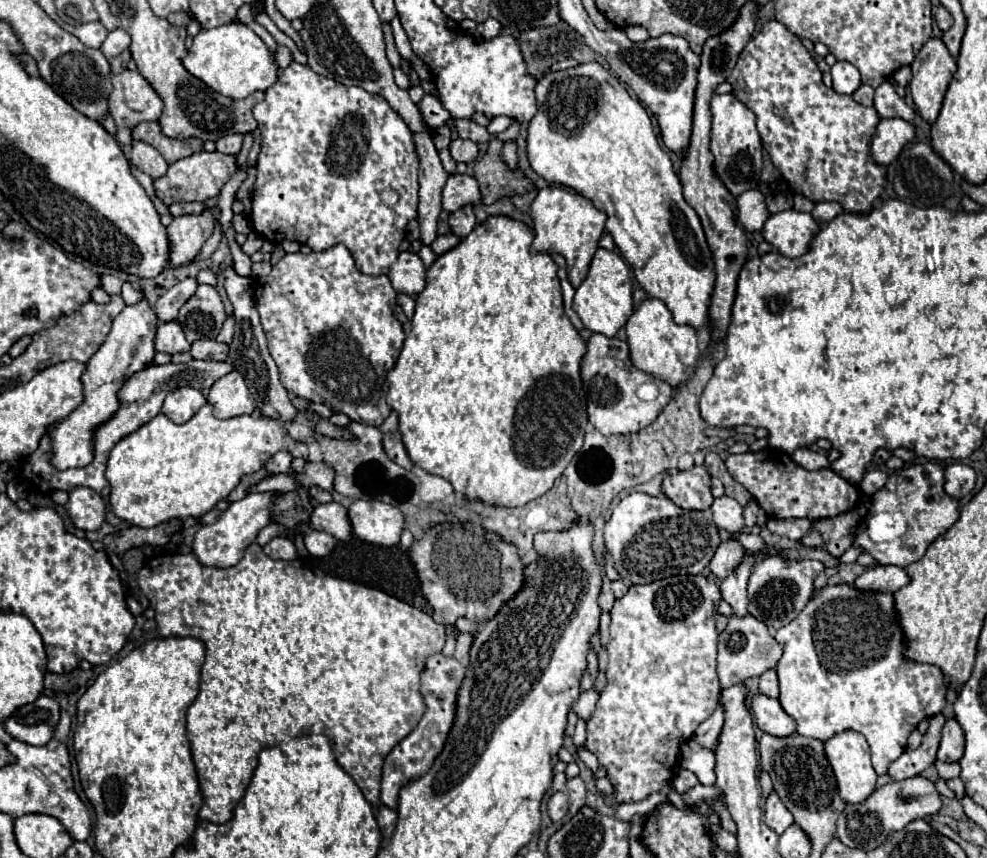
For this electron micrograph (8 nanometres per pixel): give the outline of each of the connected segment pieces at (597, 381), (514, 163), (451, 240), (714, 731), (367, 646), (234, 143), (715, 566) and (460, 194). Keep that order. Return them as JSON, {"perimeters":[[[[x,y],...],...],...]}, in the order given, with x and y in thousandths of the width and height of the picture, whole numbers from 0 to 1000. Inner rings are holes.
{"perimeters":[[[[603,388],[595,400],[595,411],[589,425],[589,439],[591,439],[591,451],[595,456],[597,491],[611,507],[637,507],[653,500],[658,493],[662,493],[662,488],[666,488],[670,474],[674,474],[684,458],[684,453],[678,446],[647,432],[639,423],[637,402],[633,397],[627,397],[625,393],[613,393],[607,388]],[[653,444],[662,444],[668,451],[668,460],[660,470],[649,467],[643,458],[645,451]]],[[[512,164],[510,167],[510,190],[516,195],[516,197],[526,197],[526,183],[524,183],[524,167],[522,164]]],[[[453,272],[453,274],[445,274],[439,283],[437,283],[437,290],[439,290],[439,295],[443,295],[443,297],[447,297],[447,295],[451,295],[451,293],[455,293],[455,290],[459,290],[463,283],[465,283],[467,279],[463,276],[463,274],[459,274],[459,272]]],[[[728,819],[728,824],[724,826],[724,831],[722,831],[714,843],[708,845],[708,850],[704,852],[702,861],[704,861],[708,868],[720,873],[720,871],[726,866],[726,861],[728,861],[733,840],[735,840],[735,826],[733,826],[730,819]]],[[[258,633],[250,638],[246,652],[234,663],[206,661],[198,652],[198,647],[194,647],[194,645],[189,645],[189,647],[175,645],[175,647],[161,647],[152,652],[147,656],[147,661],[141,666],[139,672],[141,672],[143,689],[149,693],[149,698],[153,700],[153,707],[157,710],[161,742],[163,745],[198,742],[198,745],[204,745],[208,749],[208,756],[210,756],[208,775],[204,780],[202,810],[189,829],[189,859],[194,866],[194,878],[196,878],[196,887],[198,887],[200,906],[202,906],[202,920],[206,924],[206,941],[202,945],[204,955],[214,957],[214,959],[230,959],[234,955],[238,938],[244,934],[244,929],[248,927],[248,920],[254,913],[256,899],[262,889],[260,882],[262,882],[264,873],[276,867],[276,869],[279,867],[283,869],[284,865],[293,864],[305,854],[319,854],[319,852],[333,857],[335,864],[341,866],[337,871],[337,875],[341,880],[343,892],[360,908],[360,913],[364,915],[364,920],[368,922],[368,927],[372,929],[372,934],[376,938],[384,936],[384,913],[386,913],[388,887],[390,887],[392,878],[408,859],[412,859],[418,852],[418,847],[425,843],[425,838],[431,829],[429,812],[425,810],[425,784],[429,780],[431,766],[445,761],[449,756],[451,742],[453,742],[449,728],[443,728],[433,714],[408,703],[408,700],[384,689],[384,686],[335,672],[329,666],[319,663],[319,661],[311,663],[311,661],[303,659],[303,654],[277,654]]],[[[230,157],[230,160],[224,160],[220,164],[220,176],[222,178],[228,178],[228,181],[240,183],[240,178],[244,176],[244,162],[246,162],[246,157]]],[[[735,628],[726,638],[726,642],[718,656],[718,663],[726,670],[726,675],[735,675],[739,670],[739,666],[747,663],[747,656],[751,656],[751,652],[753,652],[753,638],[743,628]]],[[[455,204],[451,218],[449,218],[449,244],[459,248],[465,241],[473,239],[473,237],[485,237],[487,227],[485,227],[485,216],[481,211],[481,206],[475,204]]]]}

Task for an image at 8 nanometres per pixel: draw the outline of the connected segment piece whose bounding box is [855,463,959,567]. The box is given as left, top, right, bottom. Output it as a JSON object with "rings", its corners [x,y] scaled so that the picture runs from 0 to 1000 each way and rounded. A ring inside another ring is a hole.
{"rings":[[[947,540],[923,542],[915,549],[903,551],[899,565],[882,579],[884,589],[880,593],[880,600],[889,600],[893,596],[911,596],[911,598],[915,598],[915,603],[919,607],[919,619],[915,626],[911,626],[903,633],[884,633],[878,621],[878,614],[872,612],[870,619],[866,621],[866,635],[870,635],[876,645],[882,645],[887,649],[887,654],[893,659],[919,661],[919,659],[927,656],[929,652],[933,652],[937,647],[939,638],[972,605],[970,584],[957,575],[955,563],[957,563],[955,547]]]}

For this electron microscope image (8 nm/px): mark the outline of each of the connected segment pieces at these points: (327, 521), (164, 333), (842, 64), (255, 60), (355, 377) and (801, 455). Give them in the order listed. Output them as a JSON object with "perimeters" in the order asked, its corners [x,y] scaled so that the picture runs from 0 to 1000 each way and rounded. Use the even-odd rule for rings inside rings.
{"perimeters":[[[[343,586],[321,589],[315,600],[315,614],[337,624],[341,631],[358,628],[358,614],[354,614],[354,596]]],[[[171,374],[171,376],[161,376],[159,393],[157,393],[157,407],[175,414],[181,409],[191,409],[194,400],[187,395],[183,379],[179,374]]],[[[848,71],[842,78],[842,90],[844,90],[844,104],[854,111],[864,111],[864,106],[868,106],[872,99],[868,78],[864,78],[858,71]]],[[[242,27],[202,36],[183,73],[196,90],[234,115],[248,115],[258,106],[271,106],[281,94],[281,76],[275,71],[273,57],[250,29]]],[[[339,286],[323,295],[315,293],[313,297],[289,297],[258,334],[260,362],[271,390],[273,411],[283,430],[285,449],[305,465],[329,470],[337,479],[350,481],[356,491],[384,498],[396,481],[390,467],[392,435],[400,428],[408,404],[408,379],[398,369],[400,346],[402,341],[394,323],[374,323],[362,316],[350,286]]],[[[807,523],[801,533],[803,533],[803,537],[805,537],[807,542],[812,542],[812,544],[818,547],[818,549],[836,547],[836,544],[842,542],[840,535],[838,535],[838,530],[832,528],[832,526],[826,526],[826,523]]]]}

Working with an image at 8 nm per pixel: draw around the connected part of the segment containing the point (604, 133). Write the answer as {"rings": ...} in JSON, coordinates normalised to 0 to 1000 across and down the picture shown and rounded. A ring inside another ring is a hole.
{"rings":[[[599,71],[599,73],[591,73],[591,76],[585,76],[585,78],[579,78],[579,80],[572,80],[572,83],[556,83],[552,85],[546,94],[544,94],[544,101],[542,101],[542,111],[544,111],[544,120],[546,120],[546,129],[544,134],[536,141],[536,150],[534,150],[534,183],[536,183],[536,190],[540,195],[540,199],[544,204],[548,204],[554,213],[560,213],[560,216],[570,216],[570,218],[576,218],[581,223],[585,223],[587,227],[595,230],[597,234],[601,234],[601,239],[609,246],[615,248],[615,269],[621,274],[623,279],[623,286],[627,288],[629,297],[635,302],[635,307],[641,311],[641,318],[645,323],[645,328],[649,330],[649,334],[656,339],[658,346],[666,346],[670,348],[678,362],[682,365],[682,372],[688,376],[688,379],[702,379],[704,383],[708,383],[710,379],[716,376],[716,360],[718,360],[718,346],[720,346],[720,339],[722,339],[722,330],[724,330],[724,316],[722,316],[722,302],[720,302],[720,293],[716,288],[716,281],[714,281],[714,272],[712,272],[712,265],[708,260],[708,253],[706,248],[702,246],[702,241],[698,241],[692,232],[692,225],[690,225],[690,211],[686,206],[686,202],[682,199],[682,192],[680,192],[680,185],[678,181],[668,171],[666,167],[666,160],[664,160],[664,153],[662,153],[662,146],[660,146],[660,139],[656,134],[656,129],[649,125],[647,118],[639,115],[639,111],[635,108],[635,104],[627,97],[627,92],[619,90],[619,85],[605,71]]]}

